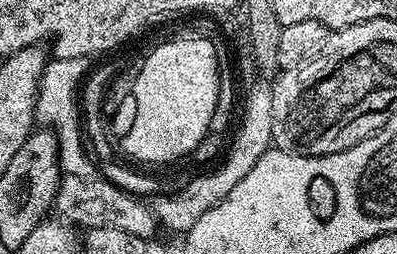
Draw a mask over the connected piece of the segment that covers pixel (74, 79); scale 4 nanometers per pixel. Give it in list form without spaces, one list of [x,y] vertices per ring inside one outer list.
[[[86,56],[64,60],[52,59],[43,71],[39,83],[39,101],[35,103],[35,114],[40,125],[50,126],[58,135],[59,166],[62,171],[69,175],[94,177],[97,164],[85,147],[85,136],[81,131],[81,112],[77,107],[77,93],[89,72],[87,64],[89,60]]]

